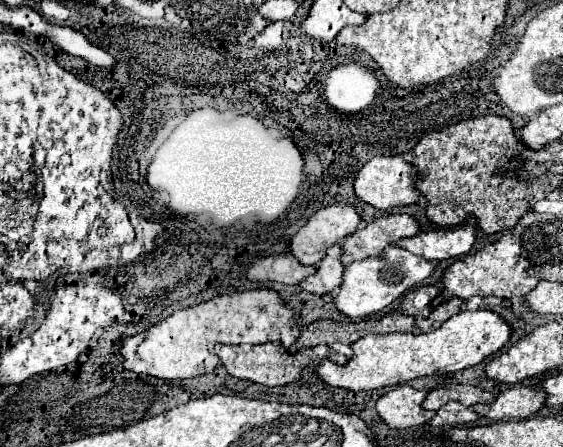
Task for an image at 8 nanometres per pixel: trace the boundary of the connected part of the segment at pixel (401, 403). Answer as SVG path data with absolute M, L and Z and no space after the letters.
M397 386L377 400L377 414L391 428L411 428L425 424L433 418L433 412L421 408L425 392L411 386Z

